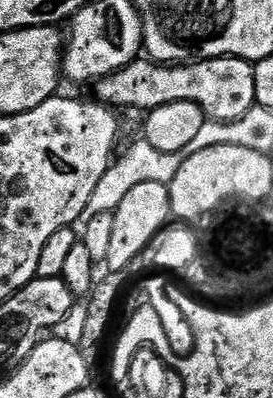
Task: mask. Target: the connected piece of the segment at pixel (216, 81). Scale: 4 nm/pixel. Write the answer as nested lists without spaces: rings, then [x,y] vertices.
[[[139,57],[123,71],[105,75],[93,84],[97,102],[115,109],[139,107],[142,113],[155,111],[176,101],[188,101],[202,107],[207,120],[236,122],[256,105],[255,64],[249,59],[200,59],[185,65],[156,63],[149,57]]]

